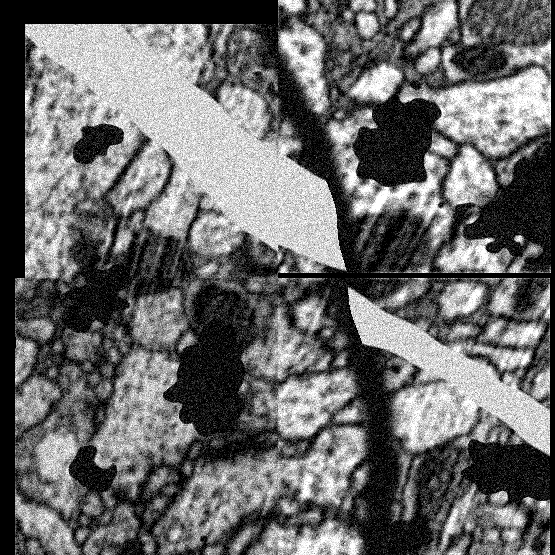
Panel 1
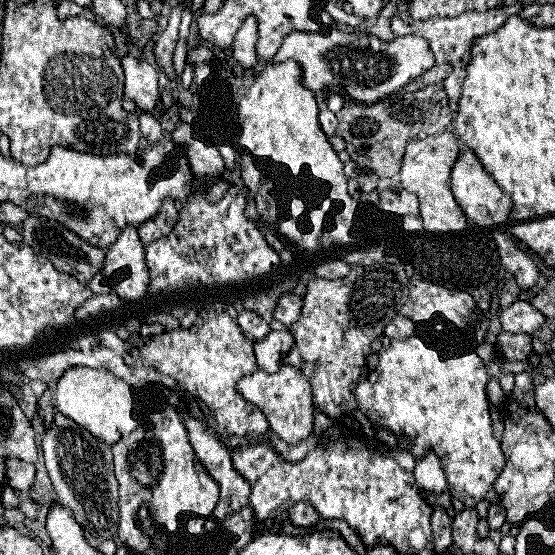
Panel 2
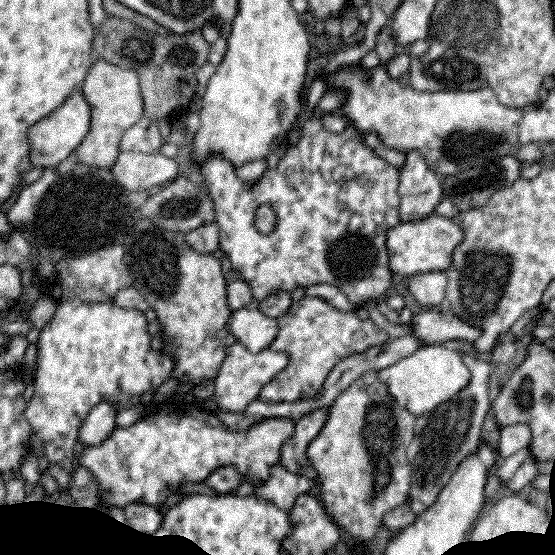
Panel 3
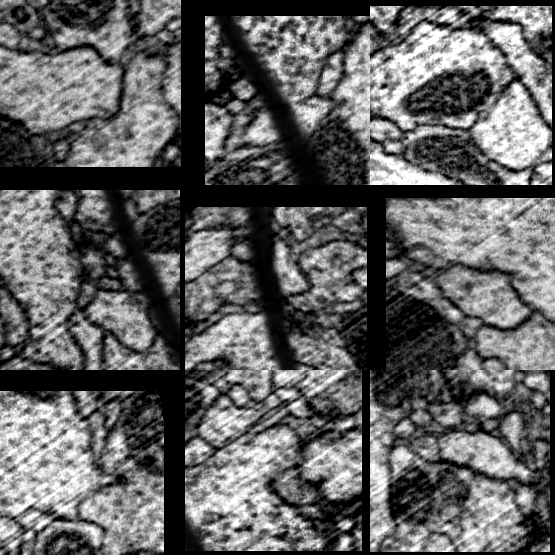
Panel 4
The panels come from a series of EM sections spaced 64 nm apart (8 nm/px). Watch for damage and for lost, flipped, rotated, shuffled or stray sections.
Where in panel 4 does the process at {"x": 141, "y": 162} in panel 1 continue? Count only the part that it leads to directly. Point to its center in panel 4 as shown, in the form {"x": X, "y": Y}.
{"x": 487, "y": 294}

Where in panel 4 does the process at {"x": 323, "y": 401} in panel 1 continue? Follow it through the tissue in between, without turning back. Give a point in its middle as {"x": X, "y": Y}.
{"x": 124, "y": 313}

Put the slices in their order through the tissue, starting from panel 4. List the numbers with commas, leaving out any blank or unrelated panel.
4, 3, 2, 1

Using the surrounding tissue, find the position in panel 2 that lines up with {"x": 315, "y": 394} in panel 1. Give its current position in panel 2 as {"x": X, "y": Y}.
{"x": 281, "y": 392}

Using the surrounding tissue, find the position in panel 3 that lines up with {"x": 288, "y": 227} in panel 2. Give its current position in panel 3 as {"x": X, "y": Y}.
{"x": 256, "y": 154}

